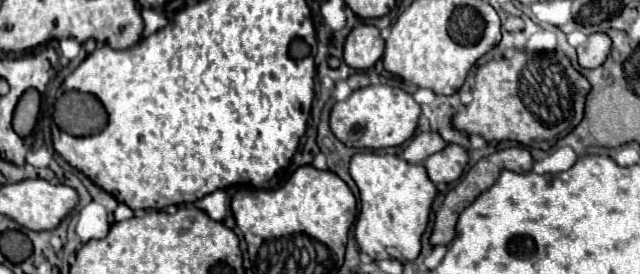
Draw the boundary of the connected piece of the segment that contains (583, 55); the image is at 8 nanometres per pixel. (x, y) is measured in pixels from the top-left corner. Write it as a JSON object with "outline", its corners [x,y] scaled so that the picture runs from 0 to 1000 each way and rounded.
{"outline":[[[942,117],[923,124],[914,161],[902,168],[902,226],[908,248],[936,248],[955,175],[955,139]]]}

